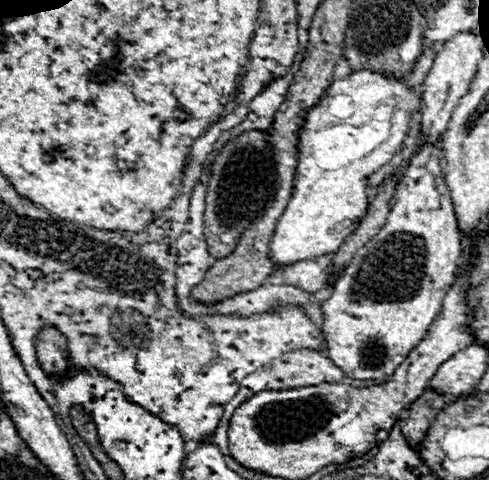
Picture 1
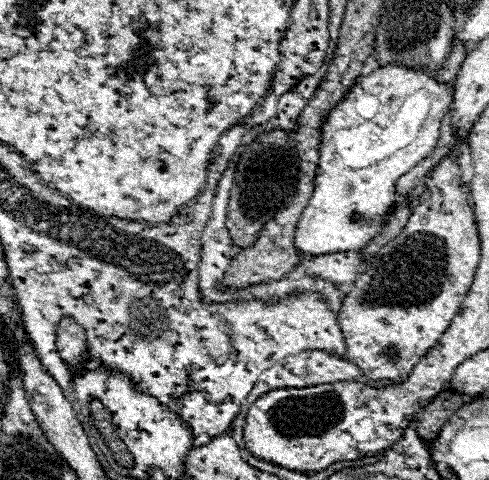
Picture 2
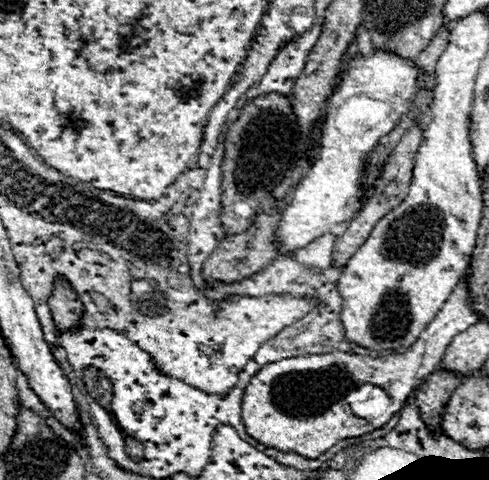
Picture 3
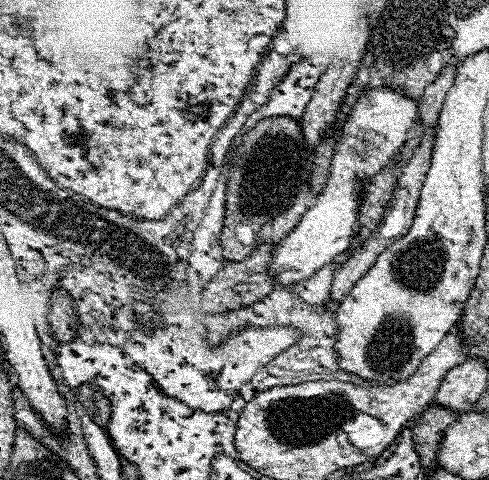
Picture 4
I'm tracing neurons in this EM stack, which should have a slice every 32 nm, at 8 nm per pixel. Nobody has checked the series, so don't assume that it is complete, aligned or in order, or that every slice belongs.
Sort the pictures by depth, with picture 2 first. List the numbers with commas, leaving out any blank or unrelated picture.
2, 1, 3, 4

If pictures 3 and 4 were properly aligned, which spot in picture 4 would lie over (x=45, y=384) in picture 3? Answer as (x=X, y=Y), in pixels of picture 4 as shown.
(x=42, y=401)

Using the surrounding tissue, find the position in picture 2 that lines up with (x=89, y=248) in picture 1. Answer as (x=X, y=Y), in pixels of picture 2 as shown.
(x=111, y=236)

